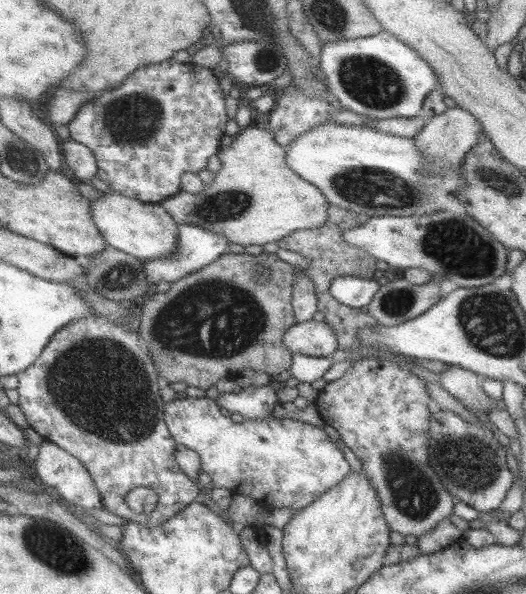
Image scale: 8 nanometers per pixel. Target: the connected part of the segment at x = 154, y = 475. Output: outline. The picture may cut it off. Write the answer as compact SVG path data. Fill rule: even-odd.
M92 309L86 316L64 326L64 330L52 338L38 361L17 375L20 384L16 389L20 395L19 406L31 428L84 463L102 493L105 508L131 524L148 528L164 524L194 501L200 500L202 494L202 488L177 461L177 441L167 425L166 403L163 390L158 386L161 376L154 366L155 362L136 330L130 330L128 325L114 322ZM136 487L150 487L157 491L159 501L154 511L138 514L128 506L126 494Z

